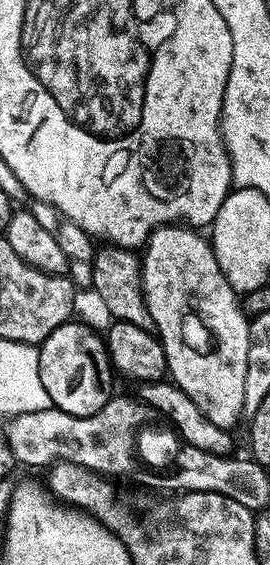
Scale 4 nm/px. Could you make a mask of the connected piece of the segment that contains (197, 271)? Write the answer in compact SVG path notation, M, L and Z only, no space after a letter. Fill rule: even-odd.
M179 224L164 225L154 230L148 236L142 253L140 280L154 332L164 344L167 376L172 384L194 399L198 411L202 411L210 423L231 430L240 413L245 412L246 355L250 351L249 318L241 308L241 298L223 277L209 238L199 237L196 233L199 232L195 228L181 227Z

